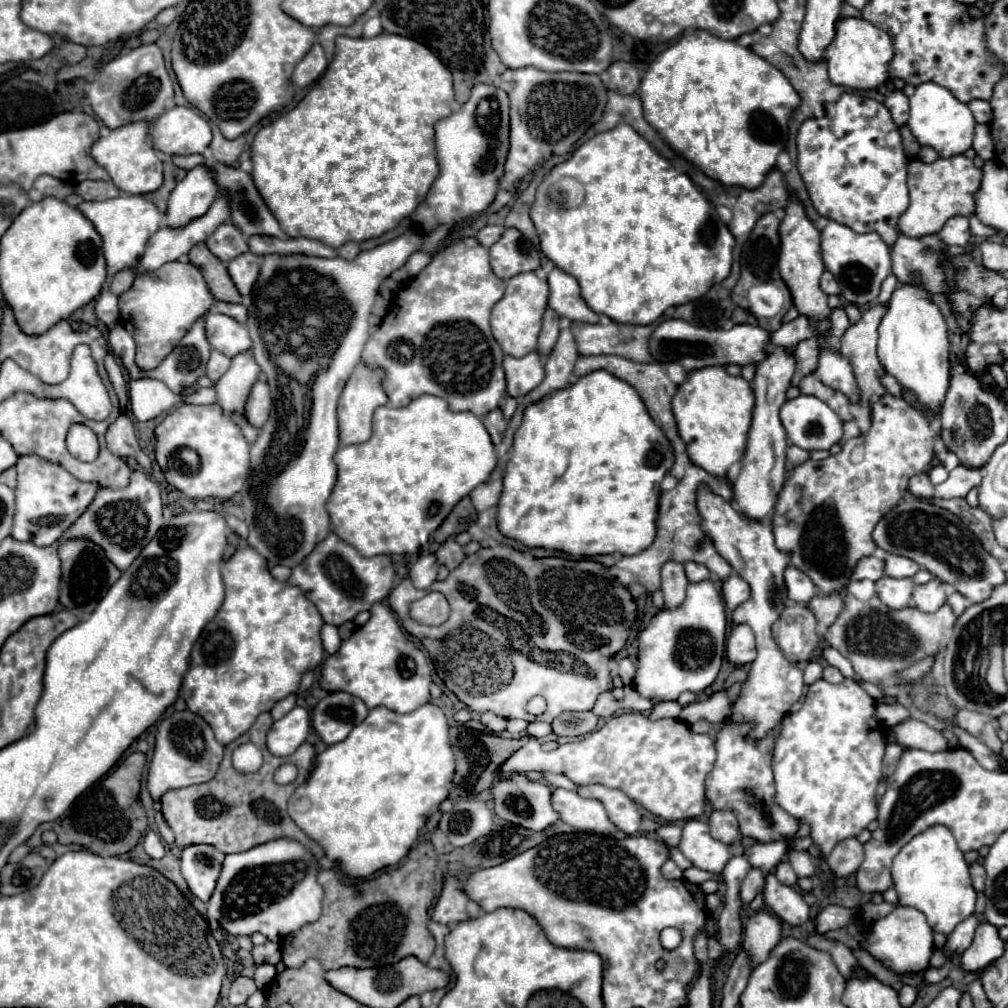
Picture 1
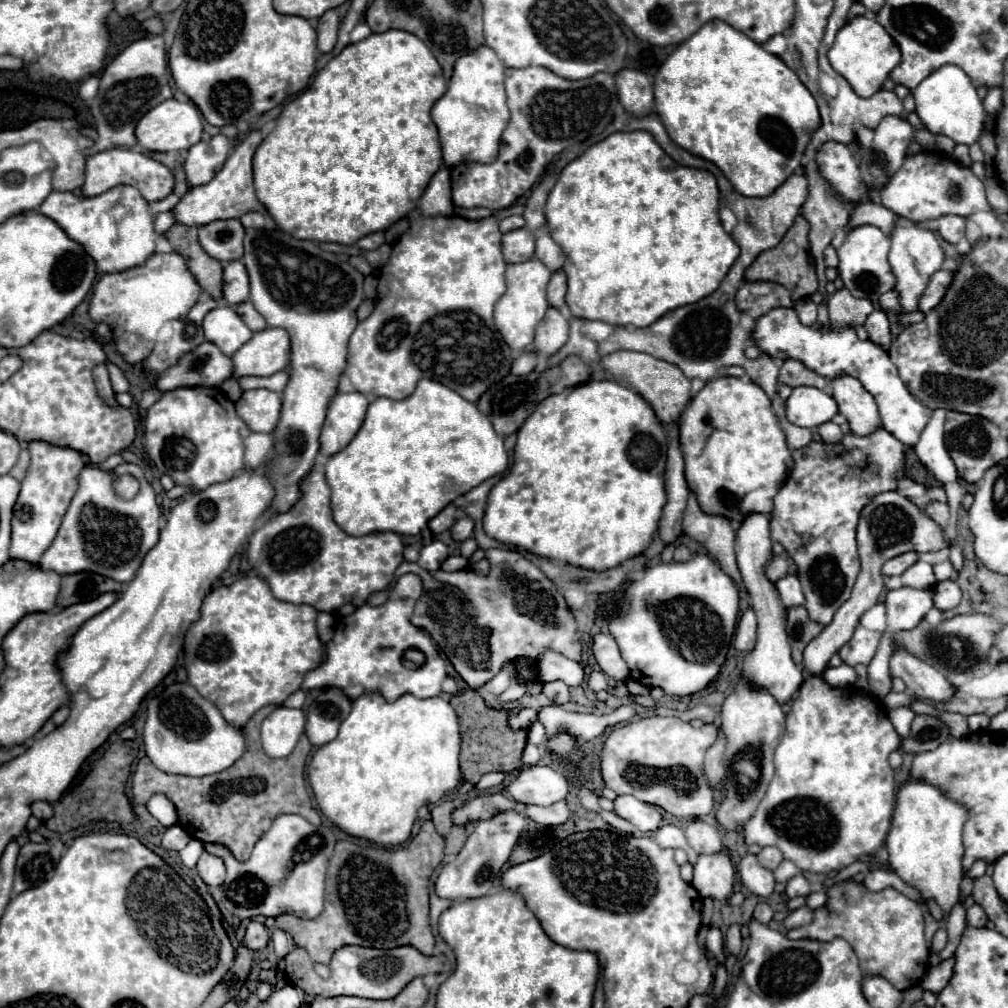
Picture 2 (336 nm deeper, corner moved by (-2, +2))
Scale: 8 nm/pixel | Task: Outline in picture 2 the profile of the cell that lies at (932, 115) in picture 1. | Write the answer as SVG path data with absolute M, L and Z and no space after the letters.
M943 65L941 69L933 71L927 79L923 79L917 89L913 91L915 97L915 113L919 115L921 123L935 135L947 135L955 143L971 145L979 139L983 129L983 103L977 97L971 79L955 65Z

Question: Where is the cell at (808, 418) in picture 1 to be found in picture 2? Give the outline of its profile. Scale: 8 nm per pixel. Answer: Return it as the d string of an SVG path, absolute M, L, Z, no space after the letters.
M795 387L787 399L787 419L797 427L819 427L837 413L835 399L815 387Z

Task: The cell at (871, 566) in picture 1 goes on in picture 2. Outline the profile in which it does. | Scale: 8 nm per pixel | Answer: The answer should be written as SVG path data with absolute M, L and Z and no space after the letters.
M903 553L903 555L897 555L897 557L893 557L893 559L889 559L883 567L881 567L881 571L883 571L883 575L901 575L907 567L911 567L915 561L917 561L917 553Z

